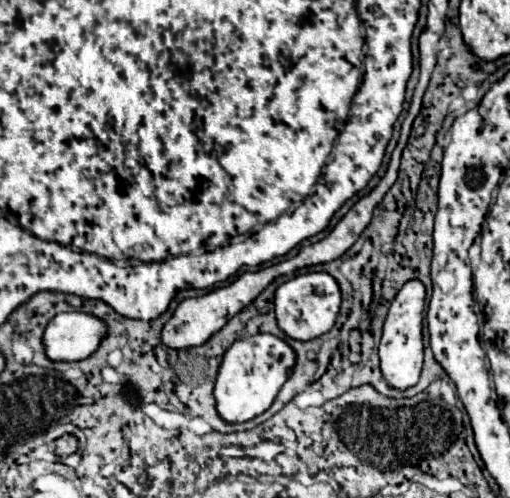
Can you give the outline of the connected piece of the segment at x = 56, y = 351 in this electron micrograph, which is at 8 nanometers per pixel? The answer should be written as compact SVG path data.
M63 312L47 324L41 342L51 362L77 362L91 356L103 336L101 320L85 312Z

